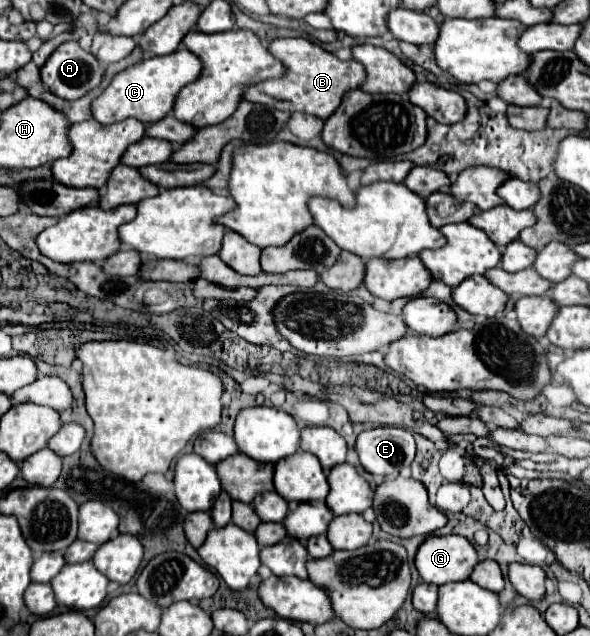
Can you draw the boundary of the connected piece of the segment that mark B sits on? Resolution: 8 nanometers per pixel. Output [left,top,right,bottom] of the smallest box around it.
[245,39,365,119]

